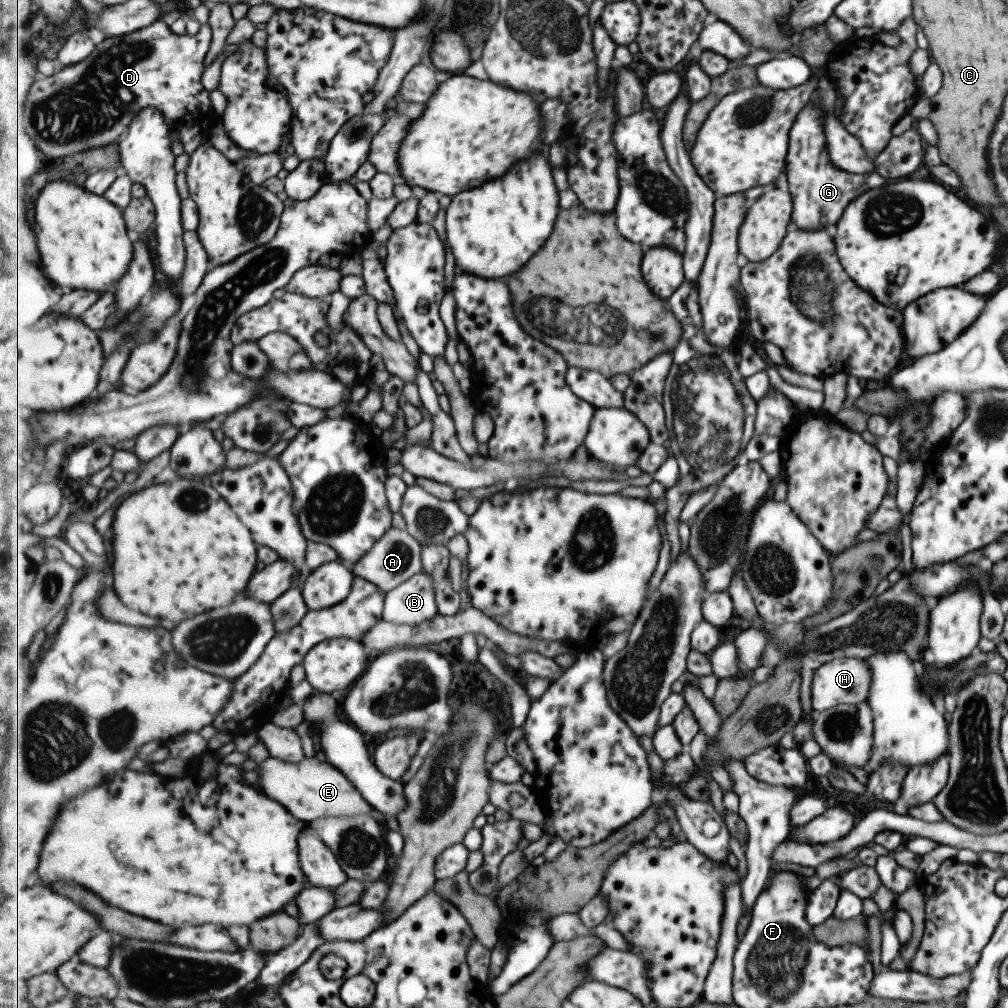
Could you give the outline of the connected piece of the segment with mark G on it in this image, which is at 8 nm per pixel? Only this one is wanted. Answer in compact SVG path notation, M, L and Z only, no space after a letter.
M811 98L795 116L793 127L789 133L789 154L786 156L786 168L783 177L787 180L787 188L793 197L791 222L799 230L832 229L841 218L843 208L861 192L869 188L878 188L885 182L874 171L869 174L850 174L835 168L827 155L825 124L823 112L817 108Z

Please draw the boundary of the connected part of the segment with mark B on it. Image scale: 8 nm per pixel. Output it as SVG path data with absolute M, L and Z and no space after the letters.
M419 572L385 596L383 620L399 626L417 626L433 620L437 610L435 578Z

